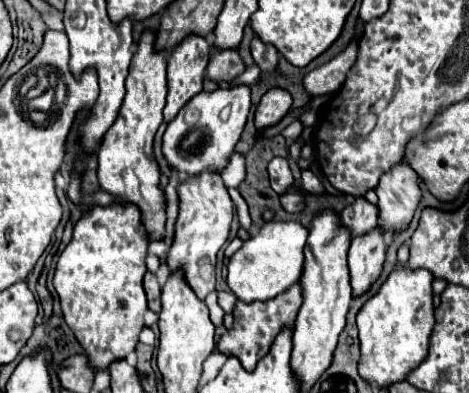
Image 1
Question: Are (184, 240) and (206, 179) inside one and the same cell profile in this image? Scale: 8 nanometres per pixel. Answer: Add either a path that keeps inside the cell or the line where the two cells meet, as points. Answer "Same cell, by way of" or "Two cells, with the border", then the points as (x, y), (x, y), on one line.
Same cell, by way of (195, 225)

